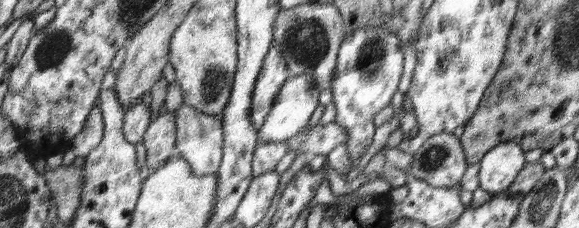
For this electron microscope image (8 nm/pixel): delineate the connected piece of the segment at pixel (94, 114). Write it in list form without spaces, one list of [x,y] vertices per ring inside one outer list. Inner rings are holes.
[[[95,102],[95,107],[92,109],[86,120],[86,126],[80,134],[76,134],[72,138],[70,148],[63,154],[62,165],[71,165],[75,159],[86,157],[92,150],[97,149],[98,144],[101,144],[104,131],[104,118],[99,102]]]

